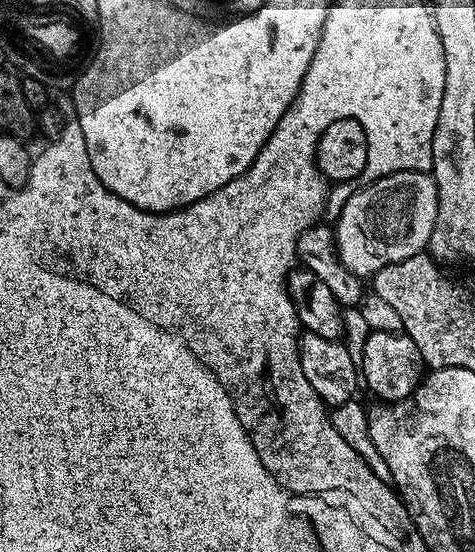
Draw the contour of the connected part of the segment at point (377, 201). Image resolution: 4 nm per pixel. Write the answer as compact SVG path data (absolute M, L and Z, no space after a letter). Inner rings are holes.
M396 171L366 186L349 198L334 226L339 263L357 278L371 277L388 264L421 255L437 218L437 186L431 173Z

